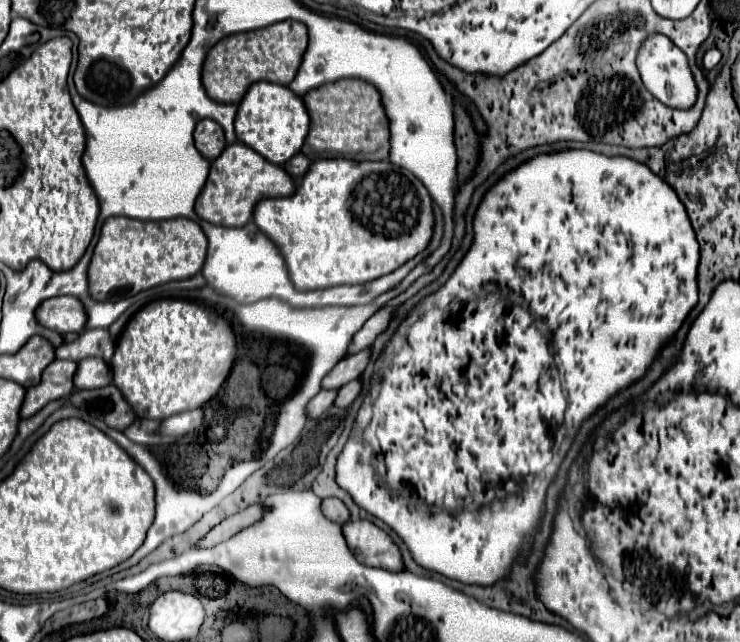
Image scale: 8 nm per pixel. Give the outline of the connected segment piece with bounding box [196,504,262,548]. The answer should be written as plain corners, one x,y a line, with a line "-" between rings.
258,504
246,508
246,512
240,512
240,514
228,516
226,520
222,520
220,524
216,524
208,534
204,534
204,536
200,538
200,542
196,542
196,546
200,546
200,548
216,546
218,542
224,542
226,538
234,536
238,530
242,530
242,528
254,524
260,516
262,516
262,510
258,508

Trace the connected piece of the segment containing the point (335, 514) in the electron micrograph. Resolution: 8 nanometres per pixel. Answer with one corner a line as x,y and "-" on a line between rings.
326,498
326,500
322,500
322,514
326,518
330,518
332,522
338,522
338,524
344,524
348,520
348,516
350,516
348,508
338,498

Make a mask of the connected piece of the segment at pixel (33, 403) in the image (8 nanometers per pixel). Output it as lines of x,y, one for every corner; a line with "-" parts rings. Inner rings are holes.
54,360
42,372
42,380
38,386
30,386
26,390
26,402
22,402
22,418
34,416
48,402
60,400
74,388
72,376
76,372
76,362
70,360

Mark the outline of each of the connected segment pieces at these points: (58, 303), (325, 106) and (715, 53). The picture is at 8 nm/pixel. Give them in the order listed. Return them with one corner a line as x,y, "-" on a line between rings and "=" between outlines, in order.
74,296
48,298
46,302
42,302
38,306
36,318
38,318
38,324
42,324
58,334
80,332
80,330
84,330
84,322
86,322
84,308
82,308
80,300
=
346,78
314,88
302,100
310,114
310,130
300,152
310,162
338,156
354,160
388,158
388,120
374,86
358,78
=
710,48
710,50
706,50
706,52
704,52
702,64
704,64
704,68
706,68
706,70
712,70
712,68
714,68
714,66
720,62
720,58
722,58
720,50
716,50
716,48

